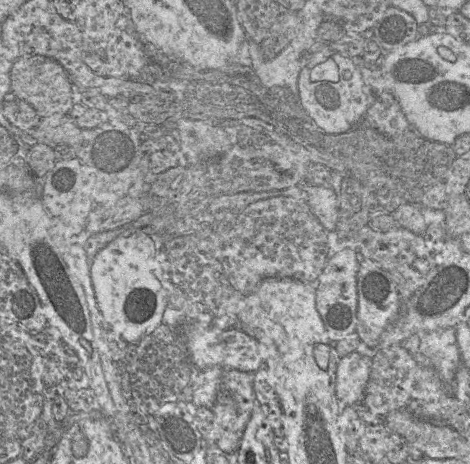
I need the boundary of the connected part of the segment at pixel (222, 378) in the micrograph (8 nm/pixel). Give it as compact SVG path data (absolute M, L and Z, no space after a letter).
M193 367L191 402L197 407L211 408L216 403L219 392L224 389L231 397L238 414L241 437L254 410L260 405L254 391L255 374L231 368L211 367L198 369Z

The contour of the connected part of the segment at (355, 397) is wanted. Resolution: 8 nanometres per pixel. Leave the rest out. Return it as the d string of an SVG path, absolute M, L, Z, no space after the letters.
M359 352L339 358L335 392L342 404L352 406L363 399L371 364L371 357Z

